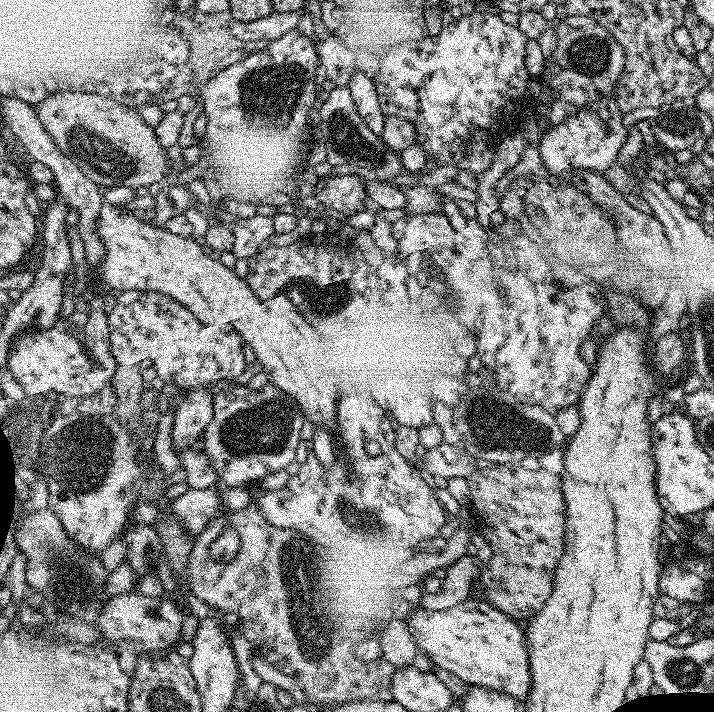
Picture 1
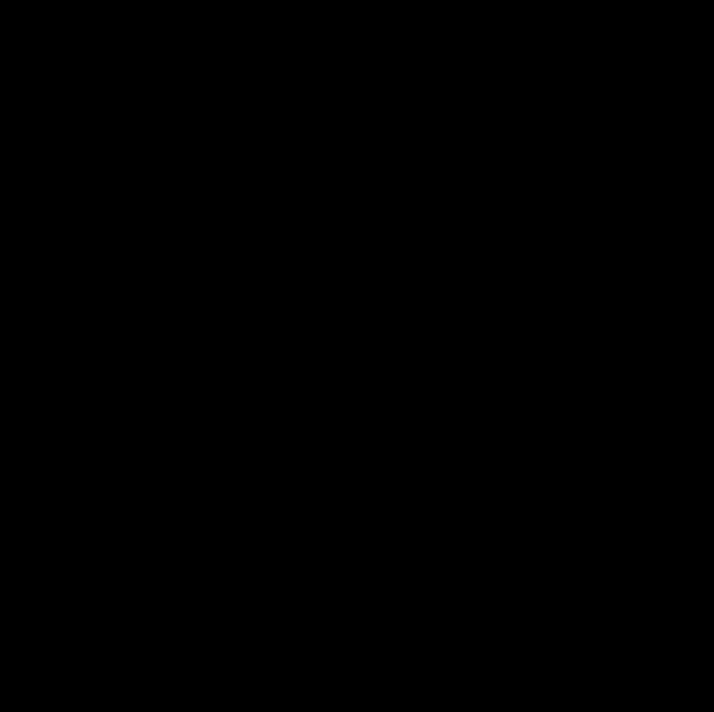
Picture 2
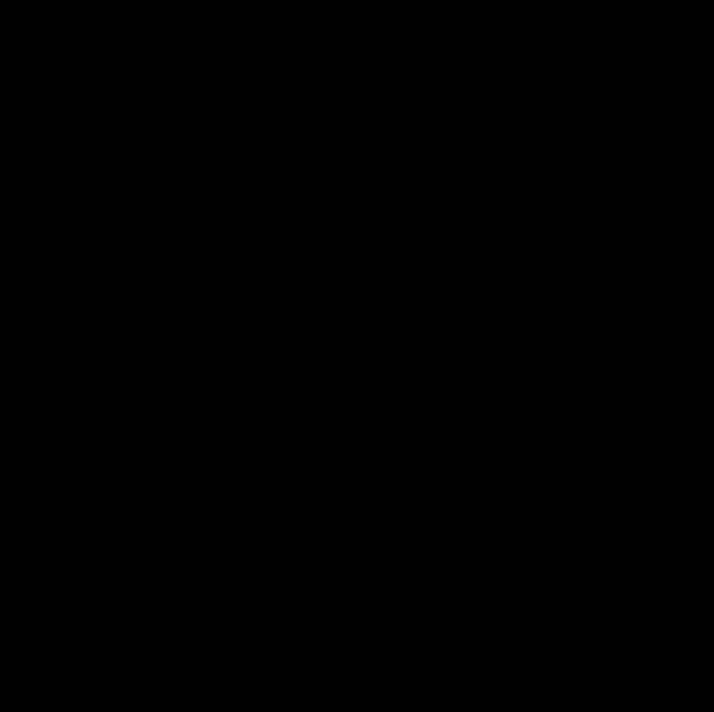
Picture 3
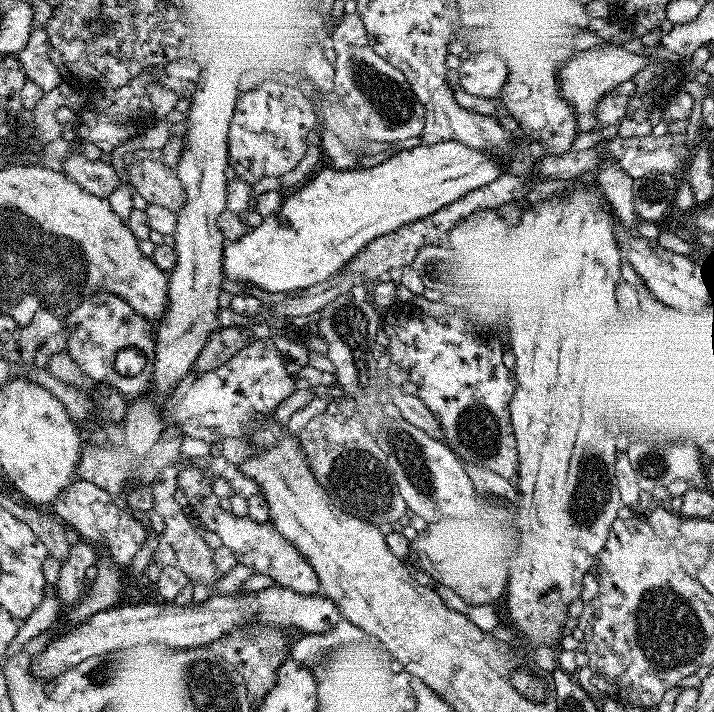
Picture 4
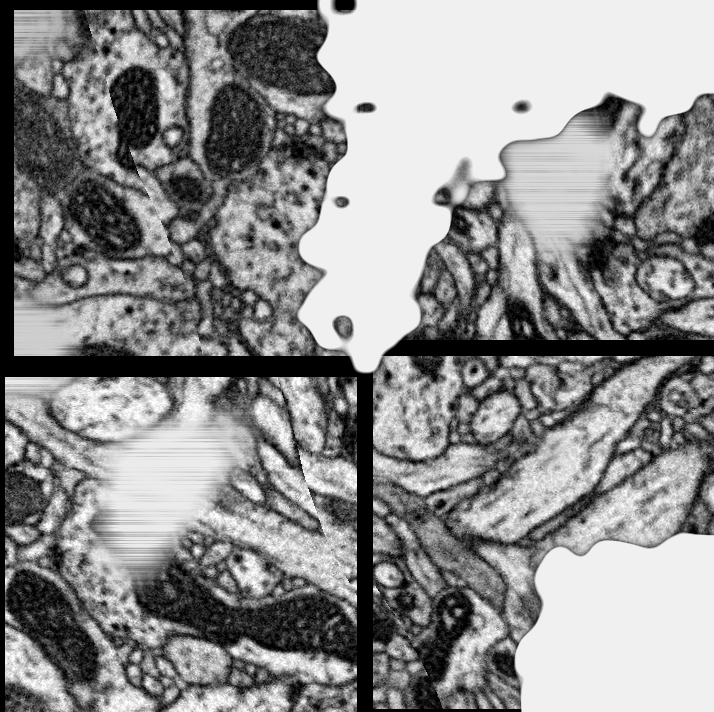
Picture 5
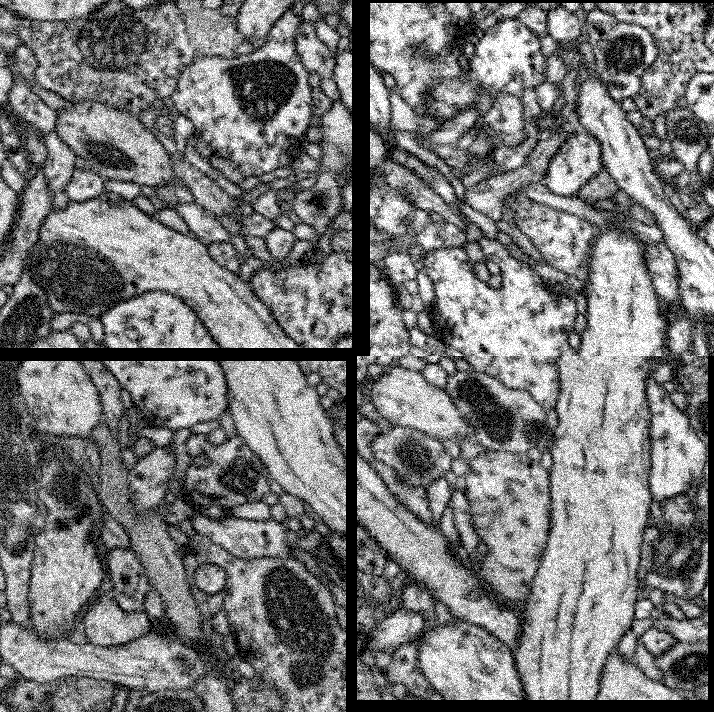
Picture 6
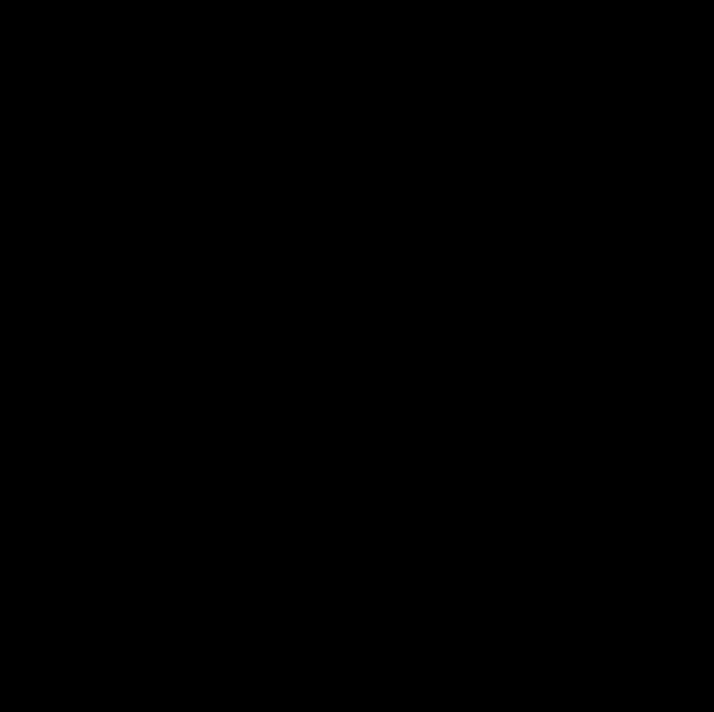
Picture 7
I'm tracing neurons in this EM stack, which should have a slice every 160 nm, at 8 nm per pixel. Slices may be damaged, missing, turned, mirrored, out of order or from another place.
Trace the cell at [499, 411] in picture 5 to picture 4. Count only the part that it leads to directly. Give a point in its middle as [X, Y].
[480, 75]

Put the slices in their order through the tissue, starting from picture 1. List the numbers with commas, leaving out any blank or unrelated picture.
1, 6, 4, 5

